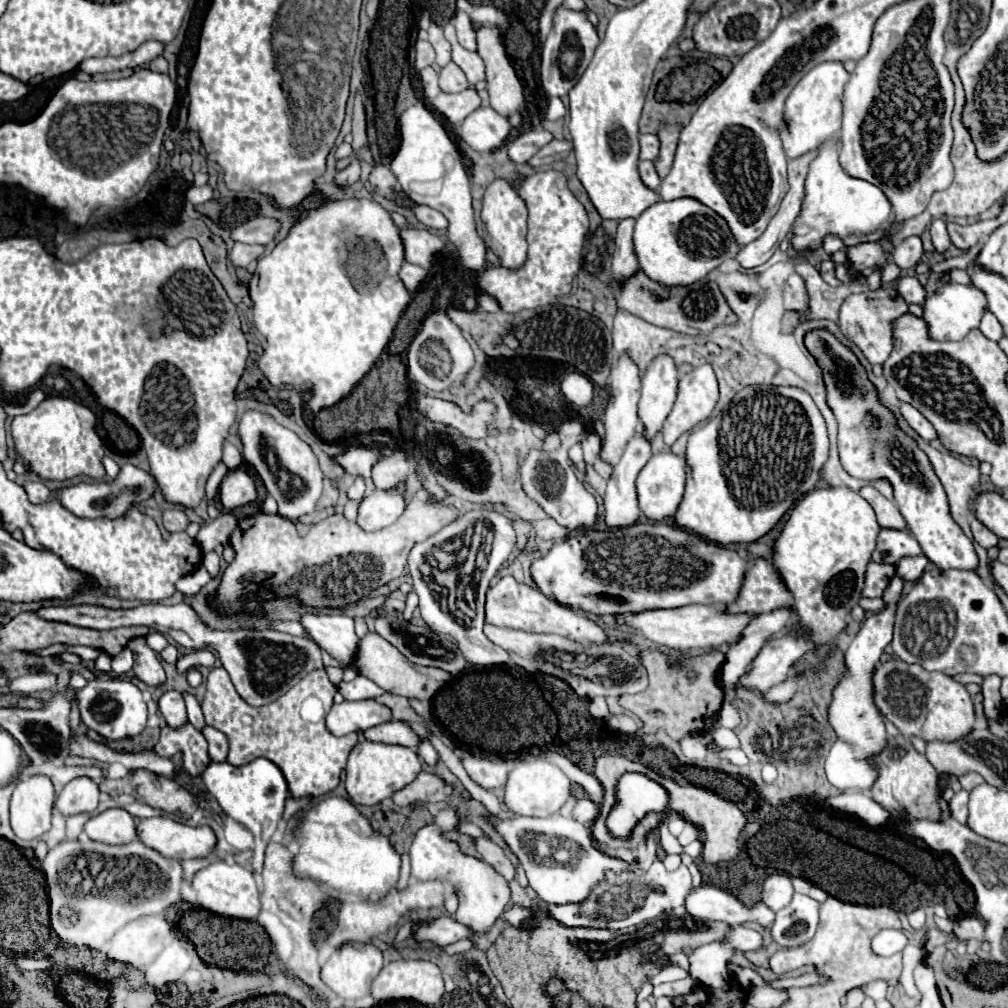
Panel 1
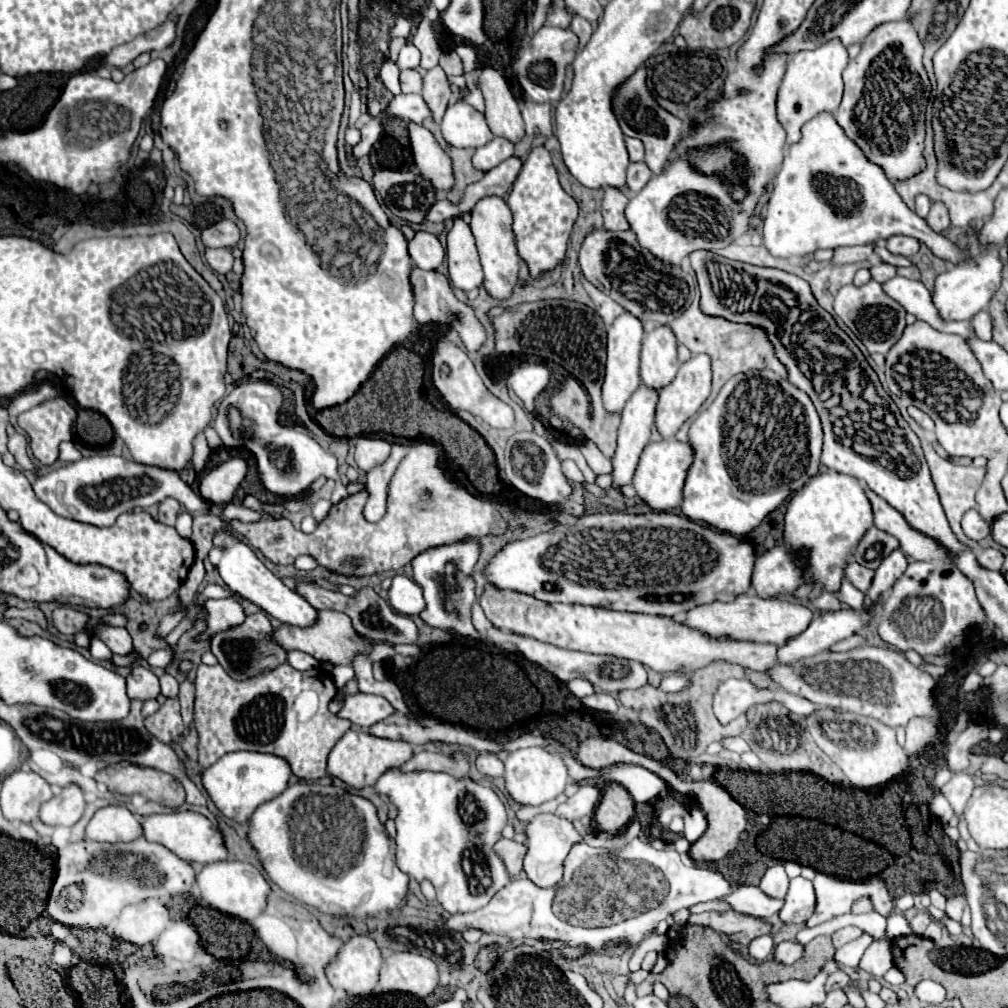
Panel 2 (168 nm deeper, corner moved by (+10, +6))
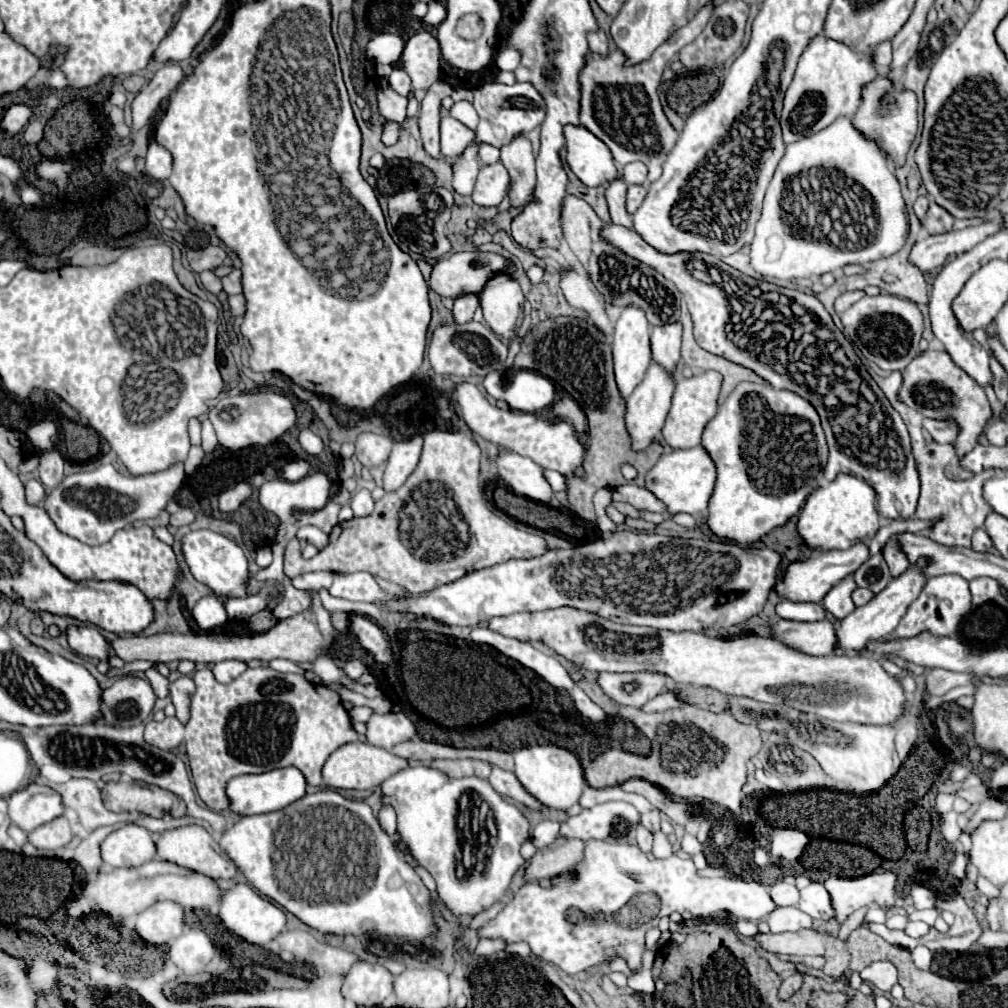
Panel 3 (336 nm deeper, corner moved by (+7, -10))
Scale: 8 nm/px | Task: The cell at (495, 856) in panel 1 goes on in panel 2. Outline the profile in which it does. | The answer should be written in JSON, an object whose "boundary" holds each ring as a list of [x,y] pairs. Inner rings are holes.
{"boundary":[[[498,840],[498,844],[494,844],[494,852],[502,856],[502,862],[506,864],[506,870],[512,878],[516,878],[522,872],[522,858],[526,854],[524,844],[516,844],[512,840]]]}

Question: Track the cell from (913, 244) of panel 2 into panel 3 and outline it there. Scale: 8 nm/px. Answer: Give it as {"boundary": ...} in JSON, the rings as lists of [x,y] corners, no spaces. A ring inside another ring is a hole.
{"boundary":[[[991,210],[985,216],[985,222],[979,226],[969,226],[959,232],[945,232],[929,236],[917,242],[911,250],[911,262],[919,266],[923,272],[943,266],[951,256],[963,254],[971,250],[975,244],[985,240],[987,236],[999,232],[1003,228],[1003,214],[999,210]]]}

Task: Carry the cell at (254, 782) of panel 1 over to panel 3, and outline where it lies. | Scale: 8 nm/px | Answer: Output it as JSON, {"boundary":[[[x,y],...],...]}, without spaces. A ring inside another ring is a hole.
{"boundary":[[[289,766],[289,768],[277,768],[271,772],[263,774],[247,774],[247,776],[237,776],[227,784],[227,796],[231,800],[231,810],[241,814],[241,816],[251,816],[251,814],[265,814],[273,812],[279,808],[285,808],[293,804],[295,800],[303,798],[307,794],[307,782],[301,770]]]}

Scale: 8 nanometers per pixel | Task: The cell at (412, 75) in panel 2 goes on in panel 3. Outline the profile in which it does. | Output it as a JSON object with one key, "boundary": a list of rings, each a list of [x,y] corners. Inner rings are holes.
{"boundary":[[[389,86],[377,90],[377,102],[379,102],[379,114],[387,122],[403,122],[405,120],[405,108],[407,108],[407,98],[395,94]]]}

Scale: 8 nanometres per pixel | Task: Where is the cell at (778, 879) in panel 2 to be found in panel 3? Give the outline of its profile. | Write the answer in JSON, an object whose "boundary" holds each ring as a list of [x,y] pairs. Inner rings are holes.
{"boundary":[[[783,880],[775,882],[775,884],[769,888],[769,894],[771,894],[771,898],[775,900],[777,906],[795,906],[797,900],[799,900],[799,890],[797,890],[797,886],[785,884]]]}

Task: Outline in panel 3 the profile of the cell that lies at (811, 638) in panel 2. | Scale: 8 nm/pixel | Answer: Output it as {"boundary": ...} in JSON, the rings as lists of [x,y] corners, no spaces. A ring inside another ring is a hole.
{"boundary":[[[921,558],[917,562],[913,562],[901,576],[893,578],[885,590],[881,590],[879,594],[873,596],[873,600],[861,608],[855,608],[845,620],[839,622],[837,626],[837,638],[839,638],[839,646],[835,648],[835,654],[841,656],[841,654],[849,654],[853,650],[859,650],[865,642],[869,640],[881,640],[885,636],[889,636],[899,620],[905,616],[909,604],[919,596],[921,588],[925,586],[927,582],[927,576],[925,576],[925,566],[929,564],[929,558]]]}

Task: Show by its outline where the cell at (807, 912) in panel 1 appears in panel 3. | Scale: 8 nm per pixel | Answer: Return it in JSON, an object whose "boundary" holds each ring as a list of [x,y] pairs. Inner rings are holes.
{"boundary":[[[819,882],[809,884],[807,888],[801,890],[799,908],[803,912],[807,912],[811,918],[819,918],[819,920],[829,920],[829,918],[835,916],[833,904],[829,900],[829,892]]]}

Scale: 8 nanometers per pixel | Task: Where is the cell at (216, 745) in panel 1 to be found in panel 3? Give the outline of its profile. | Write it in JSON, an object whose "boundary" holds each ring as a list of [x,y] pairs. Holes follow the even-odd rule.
{"boundary":[[[179,676],[179,678],[175,678],[171,682],[169,698],[175,704],[177,718],[181,722],[185,722],[187,716],[189,716],[189,698],[191,698],[193,692],[195,692],[195,684],[193,684],[193,680],[189,676]]]}

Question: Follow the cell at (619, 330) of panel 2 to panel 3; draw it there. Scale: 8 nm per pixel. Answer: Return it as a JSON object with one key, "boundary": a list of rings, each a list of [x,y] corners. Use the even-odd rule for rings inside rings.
{"boundary":[[[629,304],[629,308],[623,308],[617,318],[615,336],[613,336],[613,362],[615,362],[615,378],[617,378],[619,392],[623,398],[629,398],[635,386],[643,380],[647,366],[651,362],[649,322],[645,312],[641,312],[641,308],[633,308],[633,304]]]}

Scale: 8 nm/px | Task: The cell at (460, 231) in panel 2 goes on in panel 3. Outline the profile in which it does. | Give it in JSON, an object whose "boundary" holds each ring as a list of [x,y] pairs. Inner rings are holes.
{"boundary":[[[475,294],[457,298],[457,300],[455,300],[455,306],[453,306],[453,310],[451,310],[453,322],[455,322],[455,324],[467,324],[467,322],[471,322],[471,320],[473,320],[473,312],[475,312],[477,306],[479,306],[479,300],[477,300]]]}

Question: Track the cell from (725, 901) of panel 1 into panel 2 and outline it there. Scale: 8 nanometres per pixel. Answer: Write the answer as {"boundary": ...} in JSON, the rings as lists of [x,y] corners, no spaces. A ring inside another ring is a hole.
{"boundary":[[[738,886],[720,900],[730,904],[732,910],[736,912],[742,912],[746,916],[758,916],[758,918],[770,918],[778,914],[778,910],[784,904],[782,900],[768,898],[758,886]]]}

